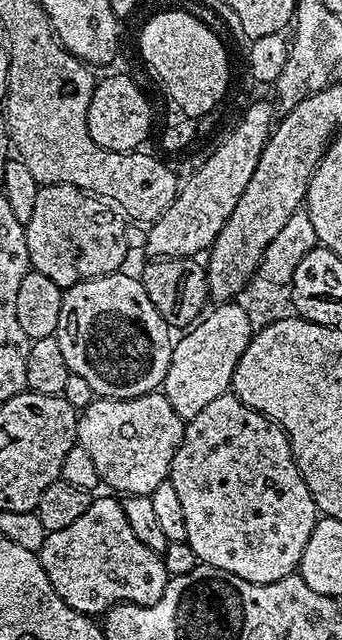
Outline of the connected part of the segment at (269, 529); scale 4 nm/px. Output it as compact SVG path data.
M231 393L218 397L218 401L210 401L210 405L206 405L206 409L202 409L202 413L198 413L198 417L187 420L184 436L174 453L170 482L178 492L182 513L186 516L187 542L190 549L194 549L197 560L201 564L217 567L226 573L234 573L234 577L242 577L251 583L273 583L293 574L299 568L302 553L306 553L306 541L310 541L310 533L314 533L314 525L318 518L316 502L298 469L296 458L292 455L288 434L267 415L250 409L239 397Z

